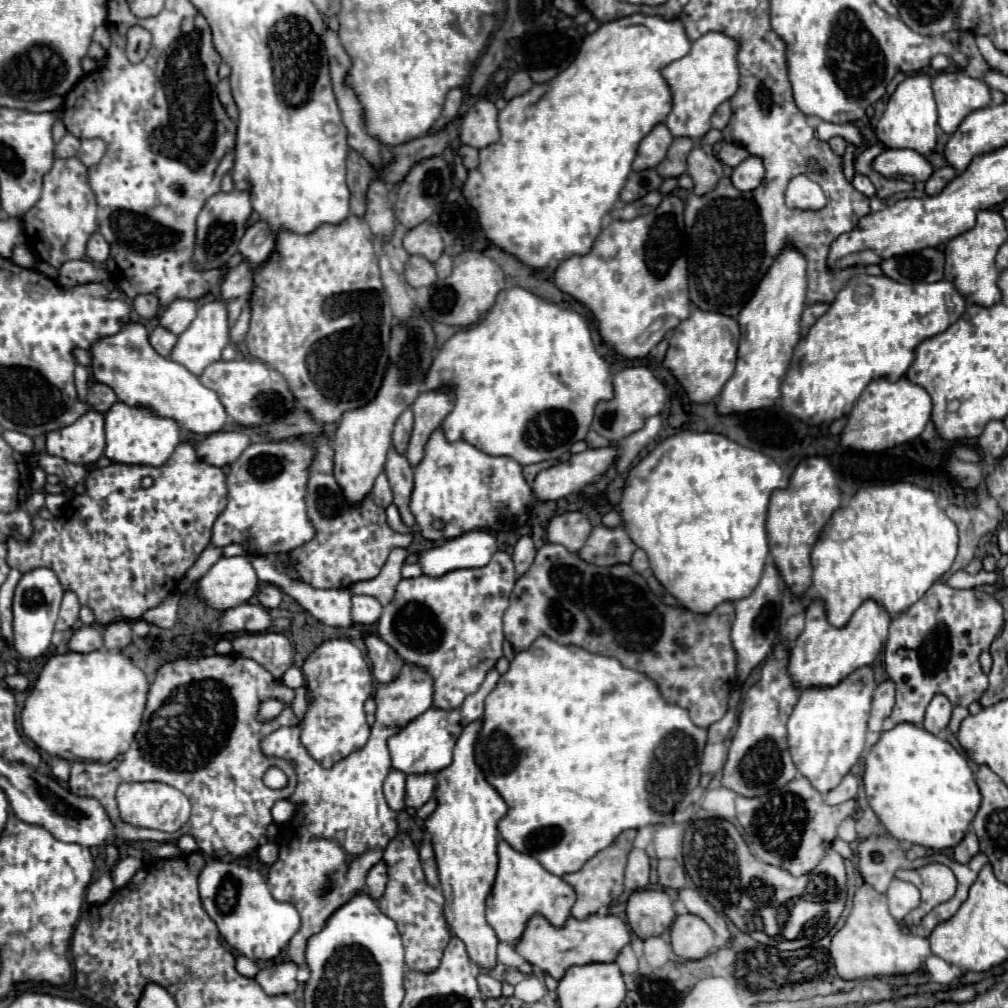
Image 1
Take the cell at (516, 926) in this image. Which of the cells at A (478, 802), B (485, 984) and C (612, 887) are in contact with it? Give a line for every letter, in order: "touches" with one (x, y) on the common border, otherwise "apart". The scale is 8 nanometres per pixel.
A: touches (490, 892)
B: apart
C: touches (574, 891)

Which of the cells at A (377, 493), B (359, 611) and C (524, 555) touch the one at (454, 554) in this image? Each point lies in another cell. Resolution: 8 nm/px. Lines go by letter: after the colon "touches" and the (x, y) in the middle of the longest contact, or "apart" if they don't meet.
A: apart
B: apart
C: apart

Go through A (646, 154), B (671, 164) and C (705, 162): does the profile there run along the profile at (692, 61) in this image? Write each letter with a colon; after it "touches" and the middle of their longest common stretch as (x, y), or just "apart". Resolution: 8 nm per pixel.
A: touches (668, 129)
B: touches (685, 136)
C: touches (703, 135)

